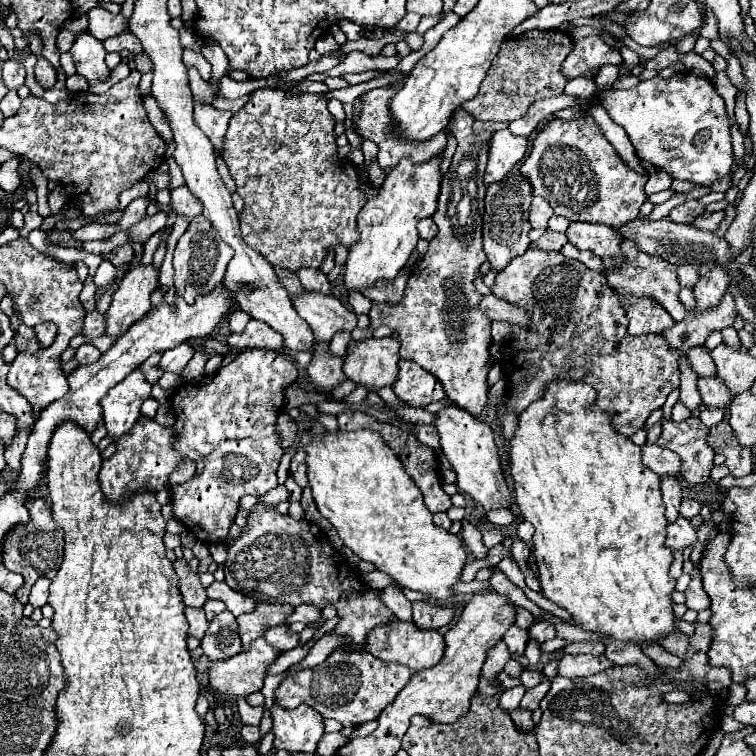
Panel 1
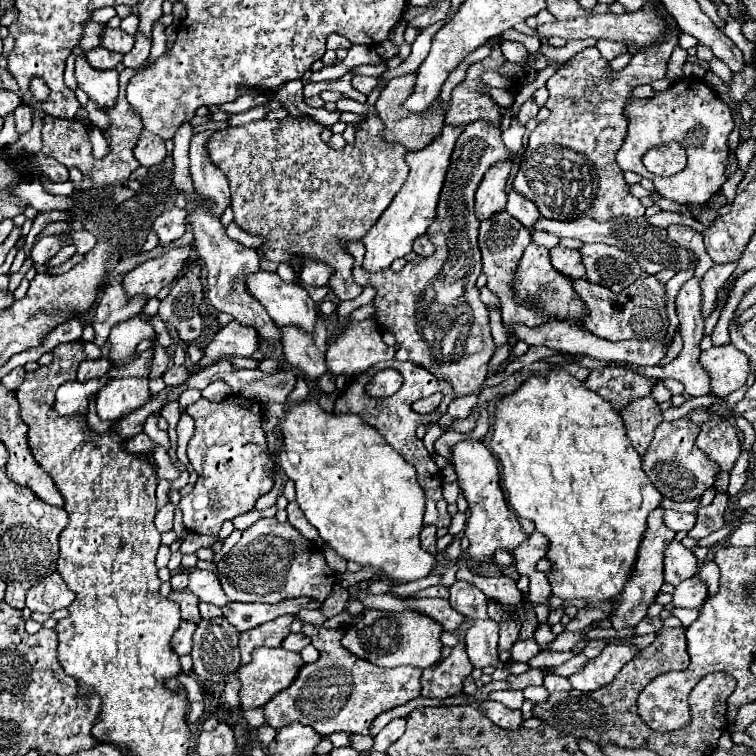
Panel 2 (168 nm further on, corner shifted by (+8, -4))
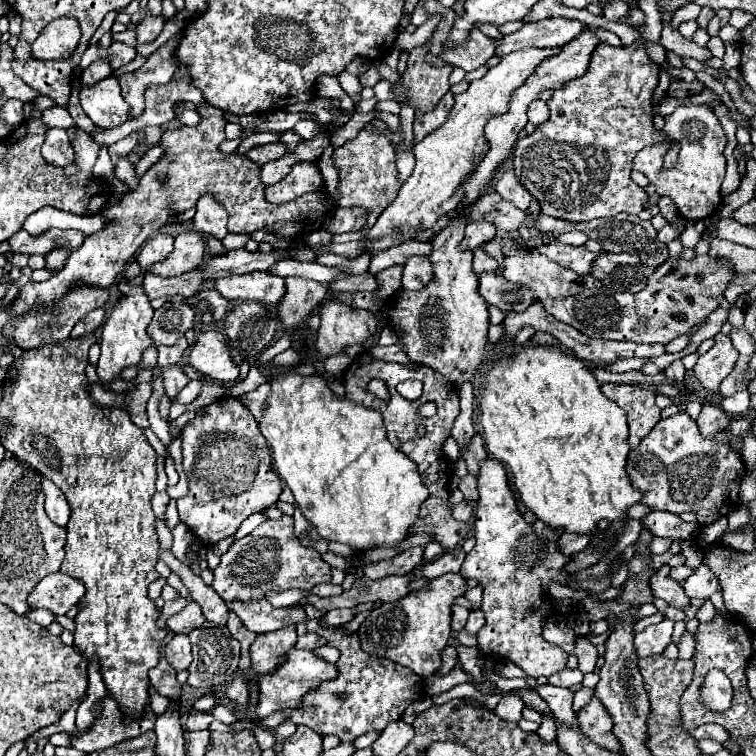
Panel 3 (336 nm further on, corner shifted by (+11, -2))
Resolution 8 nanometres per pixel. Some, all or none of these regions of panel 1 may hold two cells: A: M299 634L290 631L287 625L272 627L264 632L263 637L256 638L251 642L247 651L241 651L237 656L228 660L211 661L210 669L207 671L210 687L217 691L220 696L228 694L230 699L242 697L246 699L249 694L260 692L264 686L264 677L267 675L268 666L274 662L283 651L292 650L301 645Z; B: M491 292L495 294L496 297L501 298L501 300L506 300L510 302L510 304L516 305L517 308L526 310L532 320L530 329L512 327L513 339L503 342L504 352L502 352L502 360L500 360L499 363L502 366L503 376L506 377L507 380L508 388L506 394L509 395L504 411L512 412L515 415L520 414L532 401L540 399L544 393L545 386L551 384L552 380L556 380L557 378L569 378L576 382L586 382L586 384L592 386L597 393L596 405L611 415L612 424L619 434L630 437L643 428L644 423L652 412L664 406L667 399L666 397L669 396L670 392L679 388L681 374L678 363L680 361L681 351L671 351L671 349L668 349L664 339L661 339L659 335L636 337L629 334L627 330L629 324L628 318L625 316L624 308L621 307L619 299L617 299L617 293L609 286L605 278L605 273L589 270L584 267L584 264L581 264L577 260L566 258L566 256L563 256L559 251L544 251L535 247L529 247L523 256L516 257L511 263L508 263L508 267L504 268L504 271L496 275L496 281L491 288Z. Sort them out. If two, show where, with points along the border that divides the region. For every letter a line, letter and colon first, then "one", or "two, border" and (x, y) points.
A: two, border (263, 636), (271, 645), (278, 647), (282, 651)
B: one

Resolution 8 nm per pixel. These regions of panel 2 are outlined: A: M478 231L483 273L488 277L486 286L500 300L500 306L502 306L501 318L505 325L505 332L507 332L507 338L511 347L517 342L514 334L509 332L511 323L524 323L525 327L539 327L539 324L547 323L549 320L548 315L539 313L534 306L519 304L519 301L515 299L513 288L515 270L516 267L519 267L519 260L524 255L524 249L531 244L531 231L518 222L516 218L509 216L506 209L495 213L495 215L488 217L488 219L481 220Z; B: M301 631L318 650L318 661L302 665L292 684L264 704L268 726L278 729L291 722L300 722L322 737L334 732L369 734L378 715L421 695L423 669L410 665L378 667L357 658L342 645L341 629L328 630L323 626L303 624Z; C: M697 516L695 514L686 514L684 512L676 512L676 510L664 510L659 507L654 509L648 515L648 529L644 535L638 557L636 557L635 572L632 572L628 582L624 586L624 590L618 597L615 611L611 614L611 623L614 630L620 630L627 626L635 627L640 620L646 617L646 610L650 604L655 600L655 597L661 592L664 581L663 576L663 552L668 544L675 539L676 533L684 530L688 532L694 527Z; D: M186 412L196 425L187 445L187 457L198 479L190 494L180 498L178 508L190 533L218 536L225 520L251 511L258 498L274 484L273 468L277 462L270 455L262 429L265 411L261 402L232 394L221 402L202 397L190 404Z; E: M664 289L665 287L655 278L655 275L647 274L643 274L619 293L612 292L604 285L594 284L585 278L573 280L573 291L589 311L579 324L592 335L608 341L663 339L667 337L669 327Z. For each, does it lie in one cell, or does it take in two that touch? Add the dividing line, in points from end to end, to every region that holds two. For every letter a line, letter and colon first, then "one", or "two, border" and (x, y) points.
A: one
B: one
C: two, border (664, 510), (663, 521), (675, 533)
D: one
E: one

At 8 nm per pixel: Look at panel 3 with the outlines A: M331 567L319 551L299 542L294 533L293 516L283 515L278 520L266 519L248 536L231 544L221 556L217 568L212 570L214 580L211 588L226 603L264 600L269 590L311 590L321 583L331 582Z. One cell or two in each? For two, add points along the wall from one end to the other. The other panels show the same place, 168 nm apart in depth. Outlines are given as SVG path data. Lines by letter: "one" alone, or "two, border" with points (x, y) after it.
A: one

